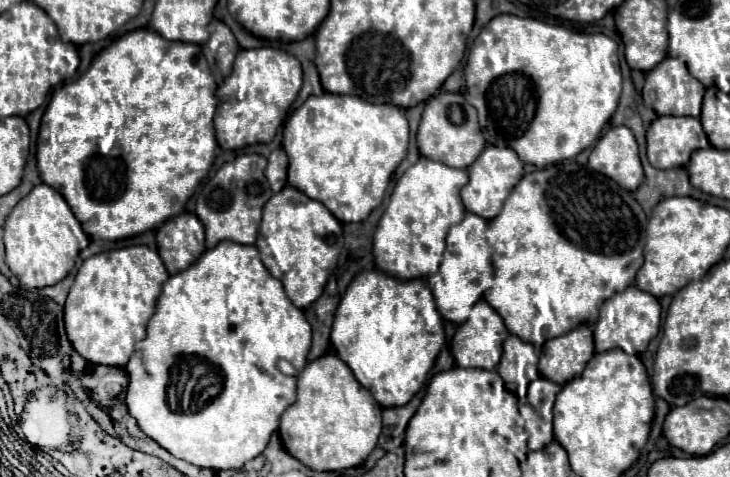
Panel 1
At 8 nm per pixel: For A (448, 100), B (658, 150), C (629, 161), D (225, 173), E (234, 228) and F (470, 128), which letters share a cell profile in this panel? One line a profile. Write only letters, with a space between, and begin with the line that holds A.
A F
B
C
D E

